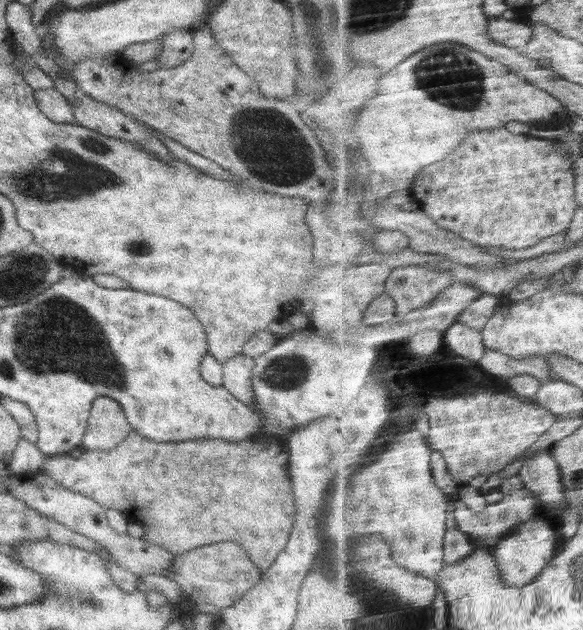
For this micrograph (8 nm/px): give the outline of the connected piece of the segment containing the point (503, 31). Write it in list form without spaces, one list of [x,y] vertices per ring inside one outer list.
[[[506,16],[490,18],[491,35],[503,45],[524,50],[534,38],[535,25],[517,22]]]

